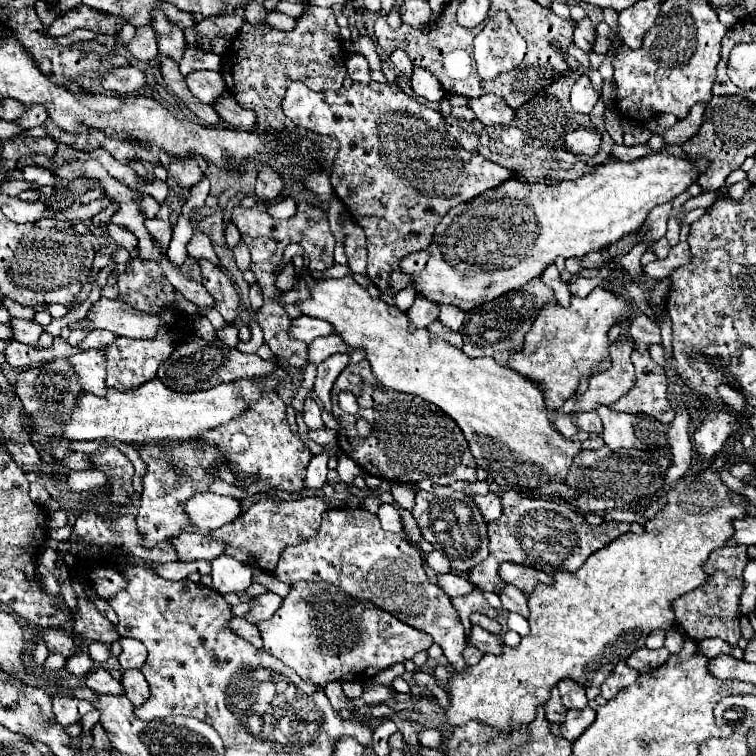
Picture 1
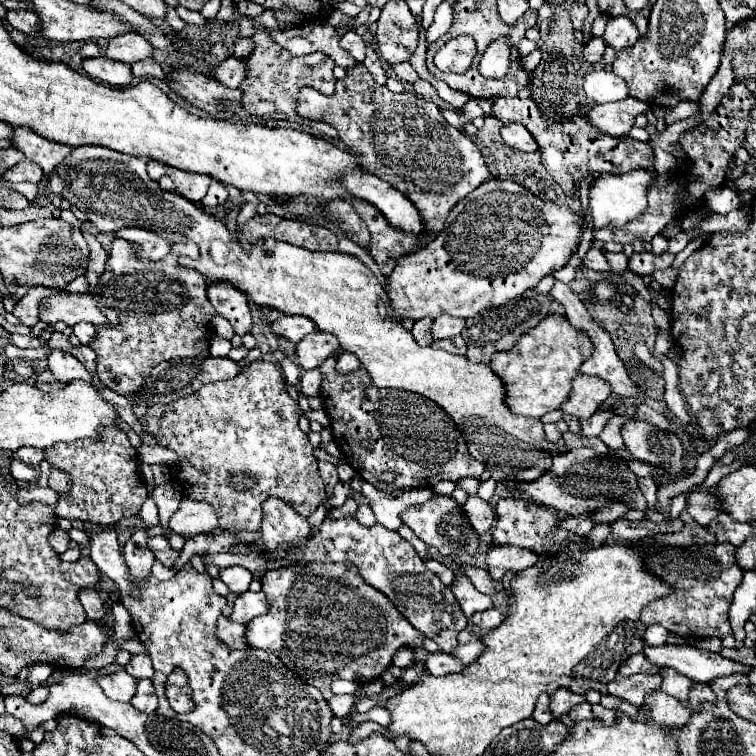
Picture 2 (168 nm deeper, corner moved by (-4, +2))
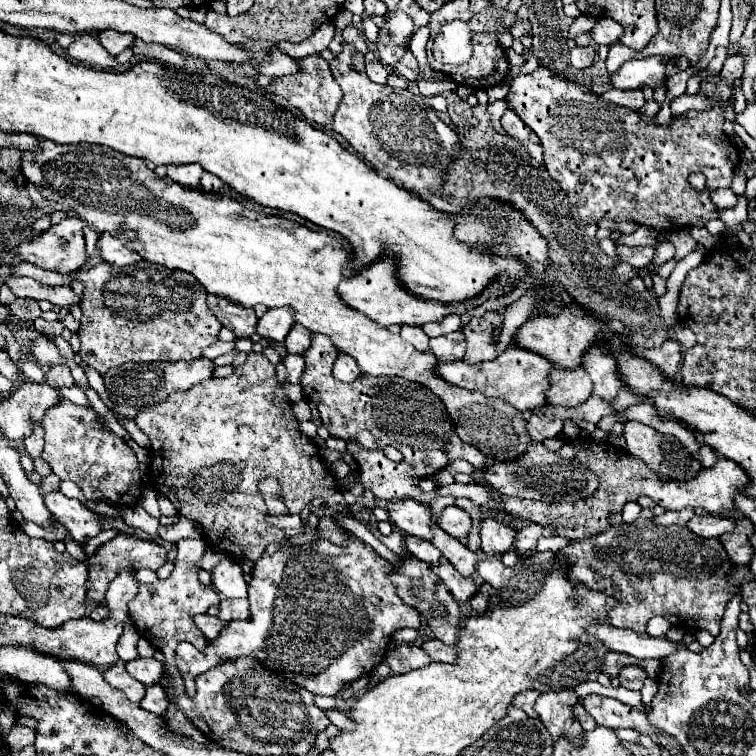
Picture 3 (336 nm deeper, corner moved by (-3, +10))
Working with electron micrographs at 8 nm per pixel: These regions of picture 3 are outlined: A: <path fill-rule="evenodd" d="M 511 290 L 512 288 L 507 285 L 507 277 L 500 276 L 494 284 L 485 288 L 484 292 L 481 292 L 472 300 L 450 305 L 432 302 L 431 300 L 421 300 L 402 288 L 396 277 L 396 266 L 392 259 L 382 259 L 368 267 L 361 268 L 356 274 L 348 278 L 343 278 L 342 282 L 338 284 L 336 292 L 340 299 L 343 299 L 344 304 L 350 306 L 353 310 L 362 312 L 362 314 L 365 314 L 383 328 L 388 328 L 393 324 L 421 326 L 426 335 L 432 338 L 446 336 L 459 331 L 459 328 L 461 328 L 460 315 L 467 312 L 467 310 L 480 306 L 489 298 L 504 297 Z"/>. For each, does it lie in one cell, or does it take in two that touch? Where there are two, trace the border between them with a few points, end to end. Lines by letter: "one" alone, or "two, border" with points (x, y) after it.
A: two, border (459, 315), (457, 313), (447, 313), (438, 320), (428, 321), (421, 326)

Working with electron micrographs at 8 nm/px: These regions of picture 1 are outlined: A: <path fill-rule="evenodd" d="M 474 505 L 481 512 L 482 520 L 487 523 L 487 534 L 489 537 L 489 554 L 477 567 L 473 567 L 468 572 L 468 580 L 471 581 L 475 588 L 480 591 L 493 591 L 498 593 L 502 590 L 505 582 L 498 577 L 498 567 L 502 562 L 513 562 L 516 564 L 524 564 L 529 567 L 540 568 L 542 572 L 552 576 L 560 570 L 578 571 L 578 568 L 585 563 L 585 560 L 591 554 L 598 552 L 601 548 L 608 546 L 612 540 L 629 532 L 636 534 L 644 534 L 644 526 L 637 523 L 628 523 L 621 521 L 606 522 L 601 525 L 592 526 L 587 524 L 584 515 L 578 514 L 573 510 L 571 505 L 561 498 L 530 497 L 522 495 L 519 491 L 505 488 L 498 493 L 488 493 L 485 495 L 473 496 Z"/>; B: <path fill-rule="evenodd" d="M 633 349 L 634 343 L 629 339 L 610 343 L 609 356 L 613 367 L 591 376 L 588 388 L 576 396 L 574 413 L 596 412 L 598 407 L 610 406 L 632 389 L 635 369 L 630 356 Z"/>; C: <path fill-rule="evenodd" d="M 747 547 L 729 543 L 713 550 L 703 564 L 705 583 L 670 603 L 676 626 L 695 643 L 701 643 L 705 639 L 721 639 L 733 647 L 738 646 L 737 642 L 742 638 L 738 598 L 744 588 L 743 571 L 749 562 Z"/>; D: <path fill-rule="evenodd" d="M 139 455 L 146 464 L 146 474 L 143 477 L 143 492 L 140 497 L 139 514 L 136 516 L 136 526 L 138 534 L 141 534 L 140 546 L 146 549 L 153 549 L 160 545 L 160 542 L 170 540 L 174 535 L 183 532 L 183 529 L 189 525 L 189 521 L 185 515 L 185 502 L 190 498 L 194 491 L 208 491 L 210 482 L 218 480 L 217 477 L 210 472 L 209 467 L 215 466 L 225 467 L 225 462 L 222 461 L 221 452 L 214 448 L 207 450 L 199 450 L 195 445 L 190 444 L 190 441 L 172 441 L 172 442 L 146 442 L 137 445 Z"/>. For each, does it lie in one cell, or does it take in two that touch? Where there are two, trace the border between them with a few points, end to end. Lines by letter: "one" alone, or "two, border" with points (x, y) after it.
A: two, border (499, 494), (501, 504), (500, 516), (487, 523)
B: one
C: one
D: one

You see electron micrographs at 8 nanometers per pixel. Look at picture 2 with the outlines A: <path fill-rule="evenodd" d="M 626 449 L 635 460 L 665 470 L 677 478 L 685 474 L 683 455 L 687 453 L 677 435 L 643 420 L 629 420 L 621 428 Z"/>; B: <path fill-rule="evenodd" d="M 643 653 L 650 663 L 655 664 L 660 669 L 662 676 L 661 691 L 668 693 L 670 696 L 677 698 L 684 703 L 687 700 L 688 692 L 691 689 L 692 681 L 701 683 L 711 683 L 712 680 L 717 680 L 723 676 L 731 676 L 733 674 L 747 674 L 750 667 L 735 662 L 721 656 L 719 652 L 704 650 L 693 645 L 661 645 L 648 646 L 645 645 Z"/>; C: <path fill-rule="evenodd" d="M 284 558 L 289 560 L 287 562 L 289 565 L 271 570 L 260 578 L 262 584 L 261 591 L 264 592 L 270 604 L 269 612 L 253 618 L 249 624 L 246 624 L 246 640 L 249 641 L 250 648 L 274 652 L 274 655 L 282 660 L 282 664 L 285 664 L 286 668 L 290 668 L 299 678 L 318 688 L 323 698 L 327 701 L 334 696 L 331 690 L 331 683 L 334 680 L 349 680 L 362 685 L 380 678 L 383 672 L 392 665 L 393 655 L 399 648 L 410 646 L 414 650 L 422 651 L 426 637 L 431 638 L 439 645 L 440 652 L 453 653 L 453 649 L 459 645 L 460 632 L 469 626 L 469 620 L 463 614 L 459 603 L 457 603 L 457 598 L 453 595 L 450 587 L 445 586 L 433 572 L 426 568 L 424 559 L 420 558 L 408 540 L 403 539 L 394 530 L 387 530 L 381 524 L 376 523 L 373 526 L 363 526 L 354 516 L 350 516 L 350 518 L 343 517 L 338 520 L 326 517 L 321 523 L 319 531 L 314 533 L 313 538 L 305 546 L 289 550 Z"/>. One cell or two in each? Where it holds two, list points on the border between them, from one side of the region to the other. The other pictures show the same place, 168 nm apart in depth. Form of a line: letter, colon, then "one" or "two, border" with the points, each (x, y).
A: one
B: two, border (660, 669), (662, 667), (672, 667), (692, 680)
C: two, border (289, 565), (313, 561), (351, 564), (364, 581), (378, 589), (425, 637)

